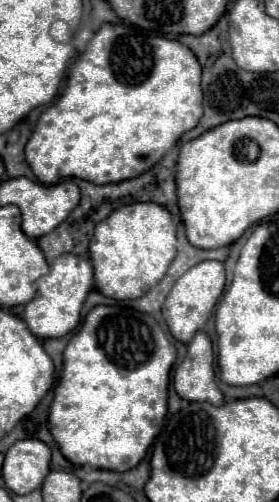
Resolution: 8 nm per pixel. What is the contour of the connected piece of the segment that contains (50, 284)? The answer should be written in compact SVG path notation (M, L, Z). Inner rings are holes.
M65 253L55 259L51 271L37 281L39 289L33 301L25 305L25 323L39 339L63 337L81 323L81 307L93 289L93 267L87 257Z

